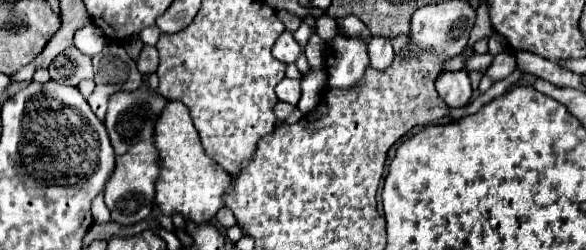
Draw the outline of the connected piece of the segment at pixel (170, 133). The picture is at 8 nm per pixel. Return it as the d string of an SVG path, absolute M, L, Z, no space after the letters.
M167 98L165 108L155 122L153 144L157 146L157 154L161 158L155 184L155 202L159 208L169 216L173 216L173 212L181 212L185 220L193 220L197 224L213 220L217 210L223 206L223 192L231 186L231 176L205 154L189 116L189 108L183 102Z

